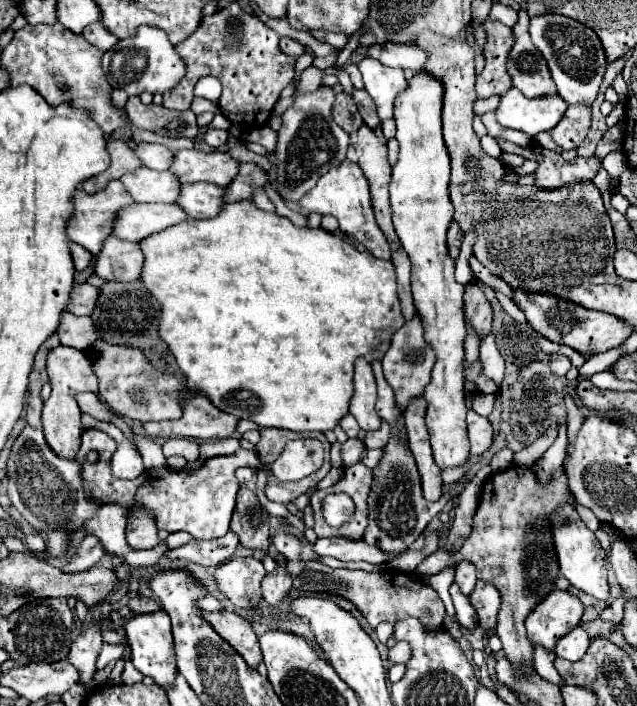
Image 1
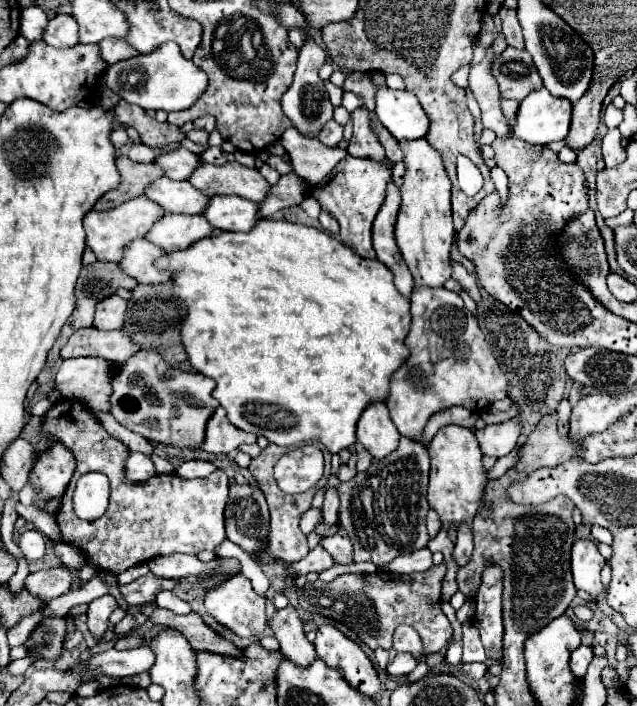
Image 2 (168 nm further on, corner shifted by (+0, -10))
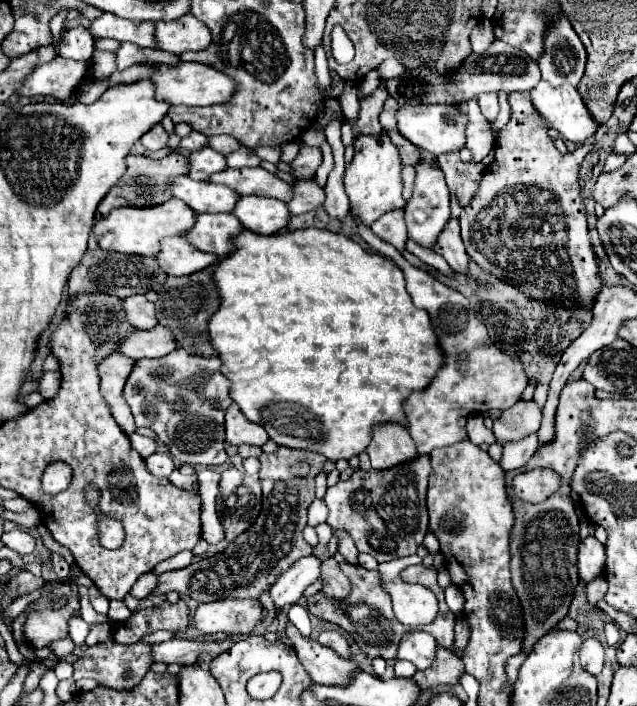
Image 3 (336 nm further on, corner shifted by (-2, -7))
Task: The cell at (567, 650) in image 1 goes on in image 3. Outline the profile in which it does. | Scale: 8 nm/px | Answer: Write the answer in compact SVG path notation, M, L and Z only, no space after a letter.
M588 638L580 646L580 662L586 672L598 676L604 666L604 648L596 638Z

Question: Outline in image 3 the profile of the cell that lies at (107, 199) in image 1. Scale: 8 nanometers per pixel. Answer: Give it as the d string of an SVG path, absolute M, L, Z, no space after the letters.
M172 198L162 204L146 208L134 208L134 206L116 208L106 218L94 224L92 234L102 250L114 250L130 256L154 256L158 252L158 242L162 238L182 234L190 230L190 224L194 224L194 212L190 212L190 208L182 204L182 200Z

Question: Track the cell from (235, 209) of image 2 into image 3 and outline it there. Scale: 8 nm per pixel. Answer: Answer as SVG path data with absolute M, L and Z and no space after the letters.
M240 196L232 214L246 230L256 234L276 234L286 228L290 212L284 202L262 196Z

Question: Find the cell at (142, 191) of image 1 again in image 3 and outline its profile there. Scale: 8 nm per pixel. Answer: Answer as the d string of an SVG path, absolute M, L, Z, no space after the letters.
M178 176L170 184L172 196L186 202L194 212L230 212L238 200L238 194L228 186L210 182L196 182L188 176Z

